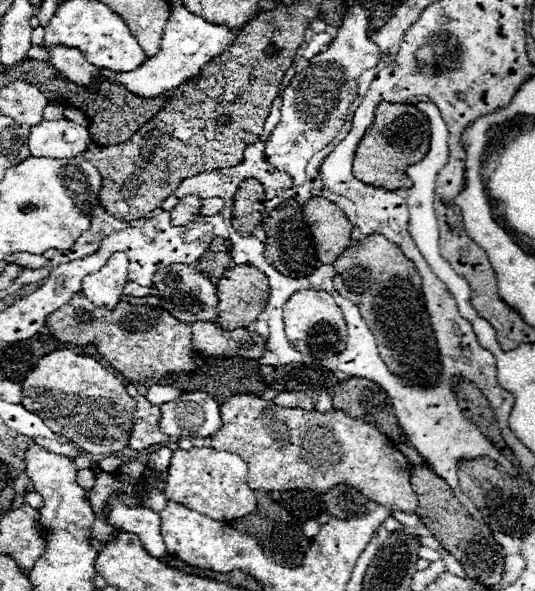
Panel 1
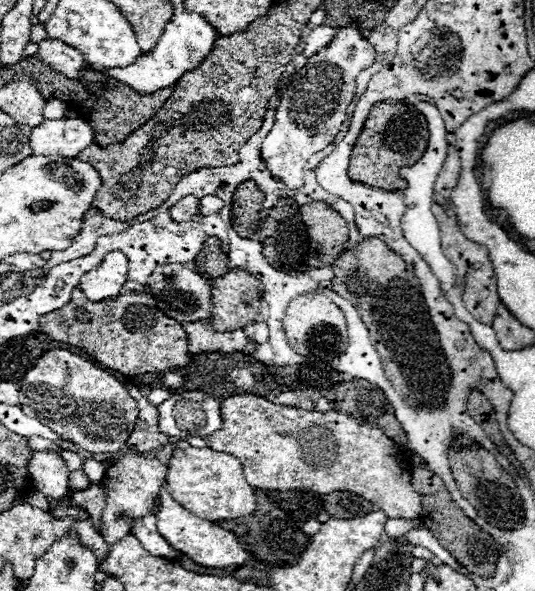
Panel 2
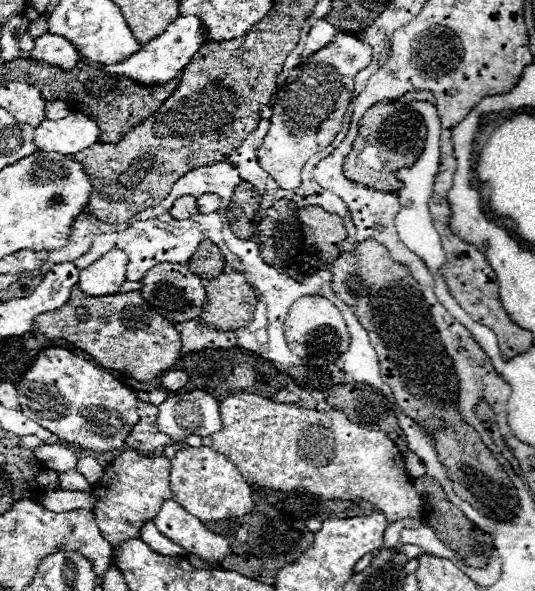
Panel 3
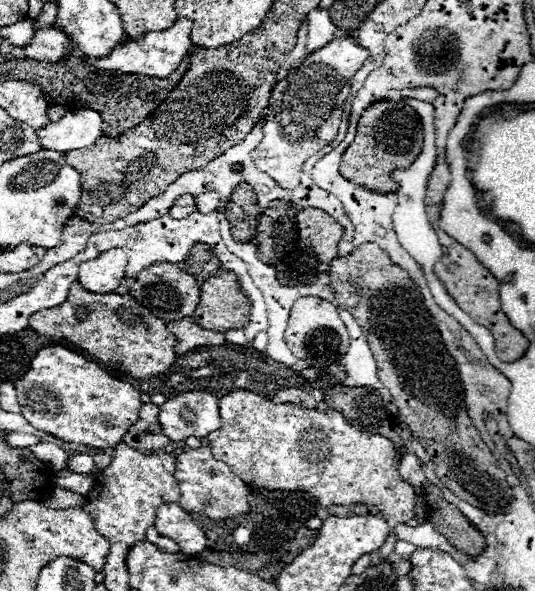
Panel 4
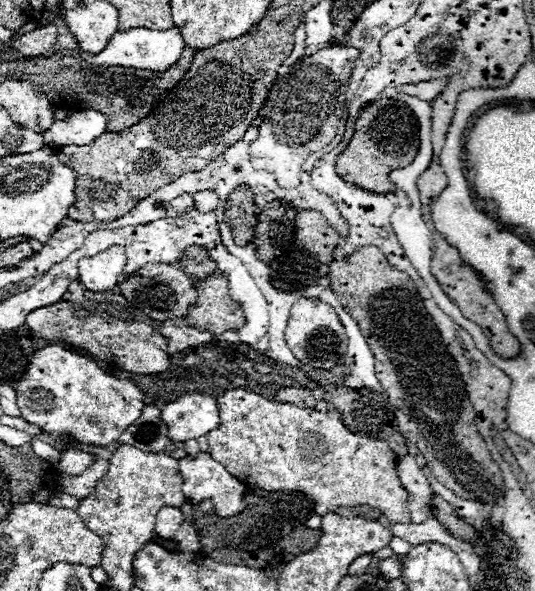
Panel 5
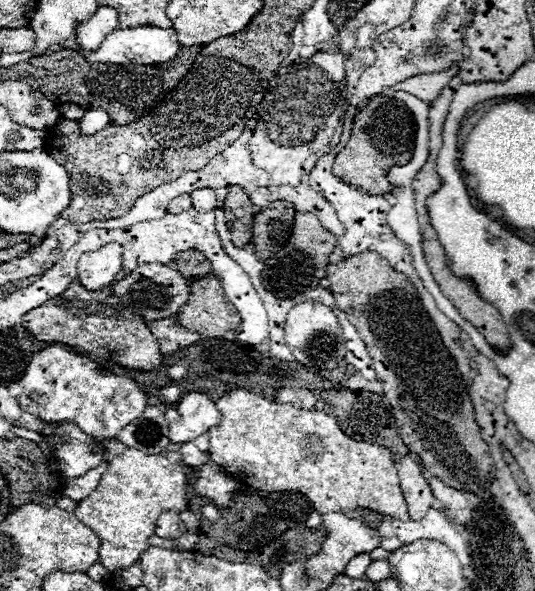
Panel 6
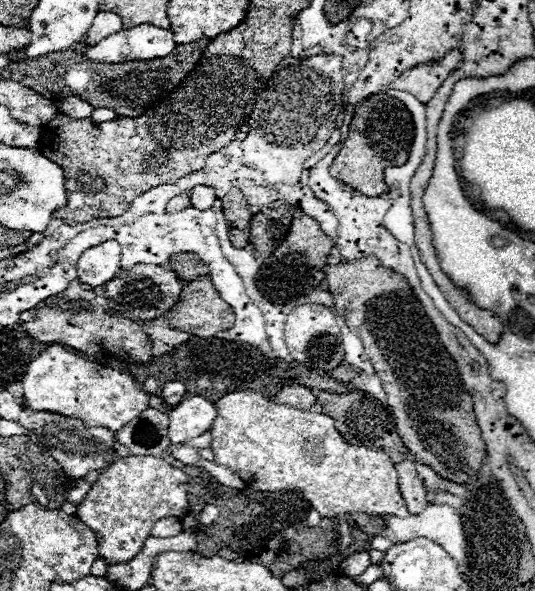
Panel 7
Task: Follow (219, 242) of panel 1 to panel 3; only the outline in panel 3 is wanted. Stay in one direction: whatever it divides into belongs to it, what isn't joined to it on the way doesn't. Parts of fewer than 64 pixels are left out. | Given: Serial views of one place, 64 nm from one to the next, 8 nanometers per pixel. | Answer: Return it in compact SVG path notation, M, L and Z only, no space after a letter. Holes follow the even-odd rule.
M204 240L194 256L188 260L188 270L198 274L202 280L212 280L214 276L218 276L224 270L224 258L220 248L214 246L210 240Z

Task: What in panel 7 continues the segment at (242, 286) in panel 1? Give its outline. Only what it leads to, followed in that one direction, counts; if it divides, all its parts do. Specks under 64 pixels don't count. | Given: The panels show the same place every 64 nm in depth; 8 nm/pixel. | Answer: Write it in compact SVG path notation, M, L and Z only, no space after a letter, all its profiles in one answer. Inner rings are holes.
M204 278L186 282L182 288L182 294L180 294L180 300L172 306L172 310L166 316L168 316L170 326L176 326L178 330L184 330L184 332L188 332L192 336L200 336L200 338L212 338L218 332L224 332L234 326L234 314L232 314L230 306L226 306L226 302L220 298L214 284Z

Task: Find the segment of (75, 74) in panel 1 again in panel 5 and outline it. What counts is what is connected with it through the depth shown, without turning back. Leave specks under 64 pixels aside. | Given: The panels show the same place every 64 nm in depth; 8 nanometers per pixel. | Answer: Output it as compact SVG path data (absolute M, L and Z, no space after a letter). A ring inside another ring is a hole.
M48 26L44 30L32 30L26 34L18 34L10 44L10 52L20 52L24 56L48 56L54 54L50 48L56 42L58 30L56 26Z

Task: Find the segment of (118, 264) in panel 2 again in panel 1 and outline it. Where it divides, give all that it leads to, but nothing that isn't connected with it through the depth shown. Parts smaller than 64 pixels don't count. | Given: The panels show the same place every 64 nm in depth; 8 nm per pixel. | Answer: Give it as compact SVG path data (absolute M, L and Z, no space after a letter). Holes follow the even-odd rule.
M116 252L108 258L108 262L82 280L82 294L94 306L116 306L122 298L122 290L128 282L128 256L124 252Z

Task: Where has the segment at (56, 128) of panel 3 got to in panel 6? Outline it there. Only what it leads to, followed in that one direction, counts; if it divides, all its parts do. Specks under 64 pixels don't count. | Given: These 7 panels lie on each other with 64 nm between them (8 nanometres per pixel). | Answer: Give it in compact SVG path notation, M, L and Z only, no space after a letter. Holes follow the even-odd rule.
M88 110L80 122L82 122L82 128L86 128L88 132L94 132L94 130L102 130L110 122L110 116L104 110Z

